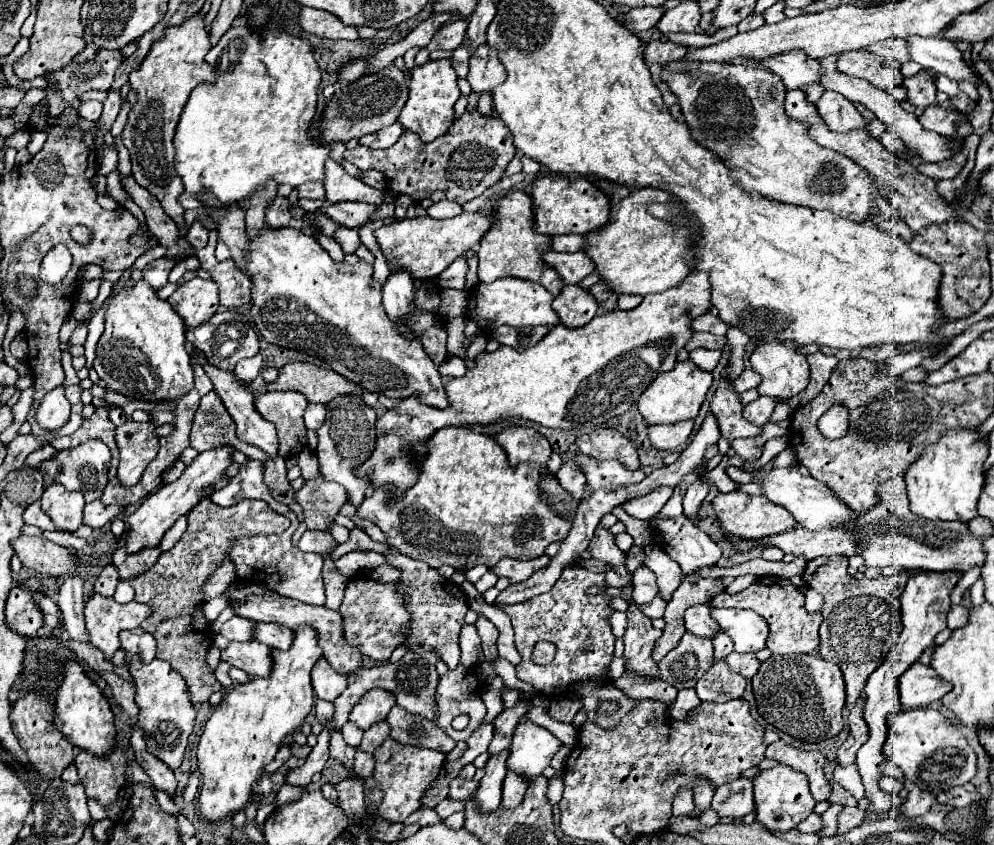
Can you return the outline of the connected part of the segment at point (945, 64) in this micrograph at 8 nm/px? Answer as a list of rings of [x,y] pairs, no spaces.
[[[908,35],[908,53],[924,69],[932,69],[938,75],[946,75],[954,81],[970,81],[978,85],[978,77],[970,71],[962,53],[944,37],[920,37]]]

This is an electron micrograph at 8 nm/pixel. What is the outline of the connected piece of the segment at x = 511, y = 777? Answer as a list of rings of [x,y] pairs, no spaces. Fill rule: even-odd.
[[[508,771],[506,779],[504,779],[504,793],[502,793],[504,807],[516,807],[516,805],[520,805],[526,789],[528,789],[528,781],[524,779],[524,775],[520,777],[520,773]]]

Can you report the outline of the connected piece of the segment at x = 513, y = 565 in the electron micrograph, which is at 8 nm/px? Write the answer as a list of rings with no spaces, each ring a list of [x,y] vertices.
[[[536,557],[532,561],[516,561],[516,559],[500,559],[500,563],[496,563],[496,567],[492,567],[490,571],[494,571],[498,577],[506,577],[510,583],[522,583],[524,579],[532,577],[532,573],[536,573],[538,569],[548,565],[548,557]]]

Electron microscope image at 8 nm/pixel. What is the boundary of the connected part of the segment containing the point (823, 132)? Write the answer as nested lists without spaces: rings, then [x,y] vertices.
[[[794,89],[794,91],[786,91],[786,99],[784,99],[784,109],[786,109],[786,115],[790,119],[796,119],[800,123],[804,123],[808,127],[808,135],[822,147],[828,147],[828,149],[834,149],[846,157],[850,157],[854,163],[858,163],[862,169],[868,171],[868,175],[874,179],[874,183],[878,187],[882,187],[886,191],[886,197],[888,197],[888,203],[896,207],[898,215],[902,215],[902,221],[916,233],[920,229],[924,229],[926,225],[930,223],[942,223],[942,221],[948,221],[952,217],[956,217],[954,209],[946,203],[940,201],[938,193],[936,193],[936,181],[922,175],[920,171],[916,171],[910,163],[902,161],[902,159],[896,159],[890,151],[886,151],[886,147],[878,141],[878,139],[872,139],[866,131],[848,131],[844,135],[840,133],[834,133],[826,127],[826,123],[822,121],[822,117],[818,115],[816,107],[812,103],[806,101],[806,95],[804,91],[800,89]]]

